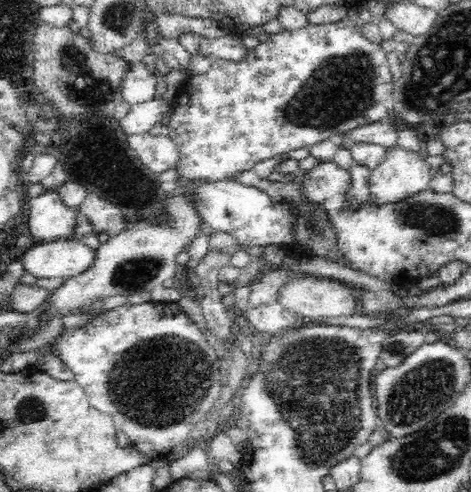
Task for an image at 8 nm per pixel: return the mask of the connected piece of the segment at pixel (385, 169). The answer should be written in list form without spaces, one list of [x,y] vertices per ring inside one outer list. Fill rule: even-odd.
[[[398,145],[388,148],[382,162],[371,170],[371,201],[400,202],[405,196],[428,189],[433,178],[430,169],[420,152],[404,150]]]

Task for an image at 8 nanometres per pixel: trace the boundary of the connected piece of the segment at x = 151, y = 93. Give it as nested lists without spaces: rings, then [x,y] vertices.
[[[142,61],[130,64],[122,84],[122,98],[130,105],[150,101],[156,96],[158,76],[146,68]]]

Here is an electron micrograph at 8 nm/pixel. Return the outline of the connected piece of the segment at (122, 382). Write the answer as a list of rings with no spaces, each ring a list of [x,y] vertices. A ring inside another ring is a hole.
[[[152,300],[142,304],[126,303],[124,306],[118,306],[118,308],[108,312],[98,314],[96,318],[89,320],[81,328],[66,330],[66,328],[62,327],[60,334],[53,340],[50,352],[53,352],[58,357],[58,360],[61,360],[70,369],[70,372],[74,373],[75,381],[78,383],[78,386],[83,388],[83,392],[86,393],[92,408],[95,408],[102,414],[111,416],[115,430],[118,433],[124,434],[130,440],[129,446],[132,449],[139,450],[151,459],[160,459],[161,457],[168,456],[172,448],[185,441],[190,436],[194,426],[212,409],[212,404],[220,396],[223,377],[225,376],[223,371],[224,364],[220,361],[219,355],[212,345],[208,343],[206,336],[202,334],[196,322],[188,318],[183,308],[176,302],[157,303]]]

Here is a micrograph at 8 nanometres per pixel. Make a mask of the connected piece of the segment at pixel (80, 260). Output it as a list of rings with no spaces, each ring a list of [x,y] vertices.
[[[81,240],[36,242],[22,256],[24,270],[36,278],[68,279],[83,274],[94,264],[96,249]]]

